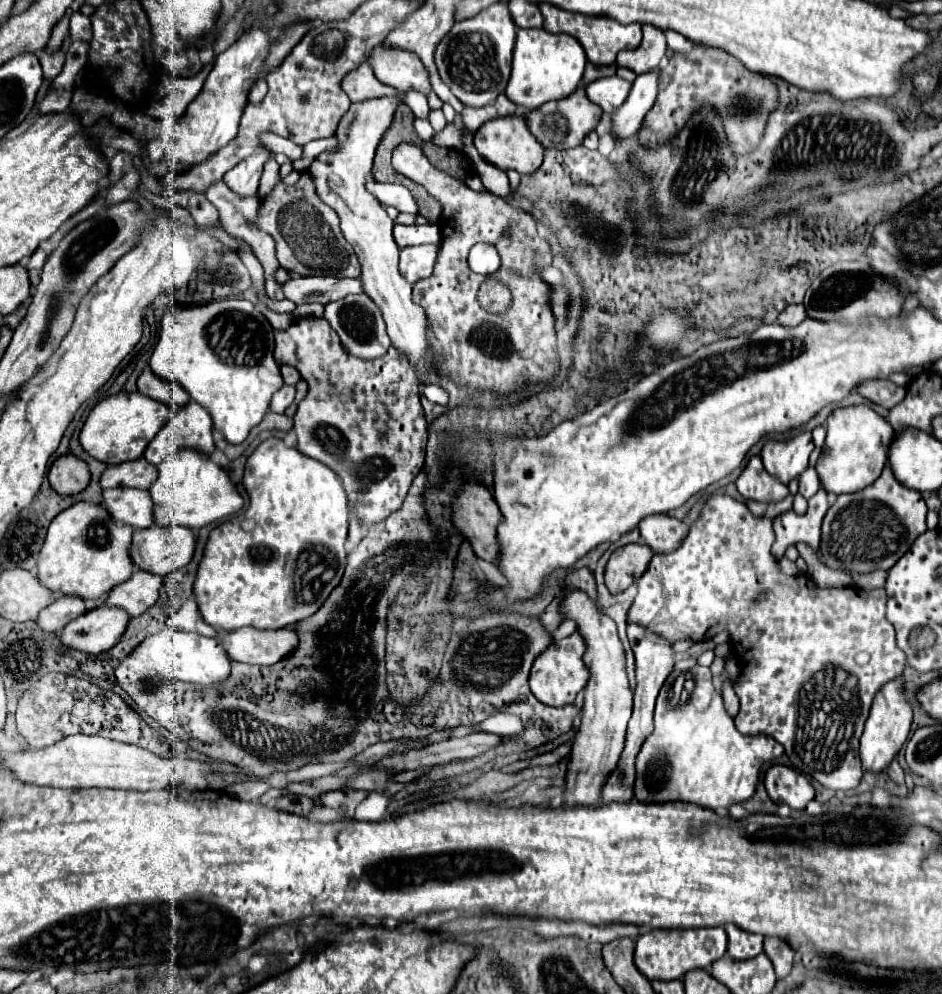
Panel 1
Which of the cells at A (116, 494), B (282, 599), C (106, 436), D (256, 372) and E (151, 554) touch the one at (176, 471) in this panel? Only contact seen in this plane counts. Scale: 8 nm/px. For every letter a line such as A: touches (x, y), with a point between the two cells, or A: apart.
A: touches (153, 505)
B: touches (231, 516)
C: apart
D: apart
E: touches (177, 525)

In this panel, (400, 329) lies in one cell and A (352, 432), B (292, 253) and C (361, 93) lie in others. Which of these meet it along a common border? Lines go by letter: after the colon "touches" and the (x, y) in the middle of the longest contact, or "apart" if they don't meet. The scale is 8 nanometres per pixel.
A: touches (405, 360)
B: touches (339, 221)
C: touches (375, 97)

